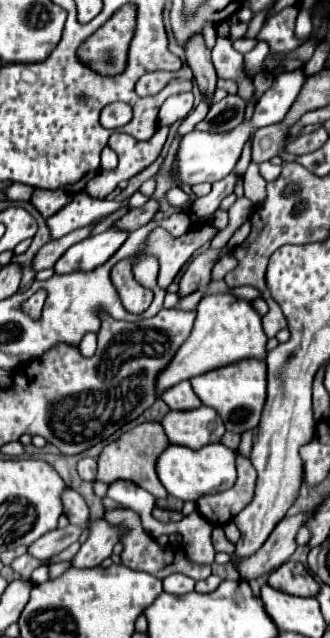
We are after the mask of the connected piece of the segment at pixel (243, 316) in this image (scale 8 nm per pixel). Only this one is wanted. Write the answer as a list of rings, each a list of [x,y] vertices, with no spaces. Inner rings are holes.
[[[230,292],[206,294],[198,304],[198,318],[190,338],[180,346],[172,362],[158,376],[156,396],[160,396],[170,386],[176,386],[178,382],[190,380],[214,368],[222,368],[244,358],[264,358],[266,340],[268,338],[262,330],[262,316],[252,308],[252,302],[238,302],[238,298]]]

